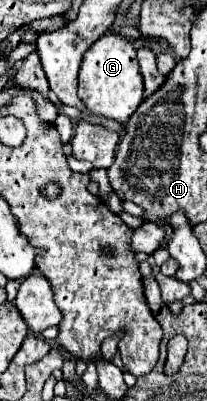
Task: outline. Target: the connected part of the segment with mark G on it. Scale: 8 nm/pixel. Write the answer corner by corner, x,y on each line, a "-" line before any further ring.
120,34
100,36
86,50
78,72
78,98
84,102
86,110
124,124
140,106
142,94
144,94
144,86
132,42

